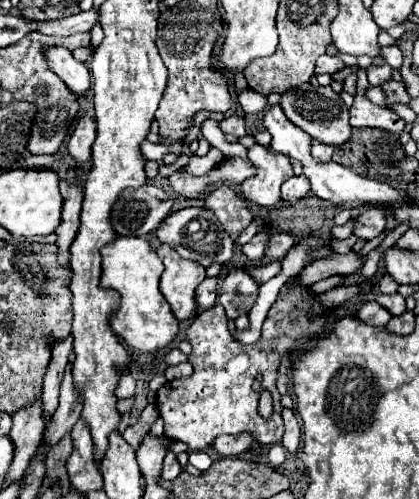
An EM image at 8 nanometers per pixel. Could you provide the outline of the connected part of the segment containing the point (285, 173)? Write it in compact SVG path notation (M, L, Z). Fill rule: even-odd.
M253 145L247 157L253 161L257 175L243 181L239 195L261 207L273 207L281 199L281 185L293 177L289 157L263 145Z

